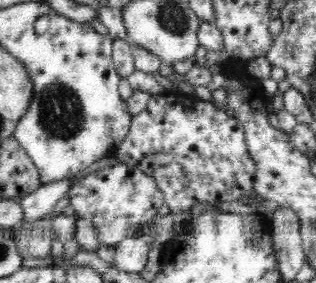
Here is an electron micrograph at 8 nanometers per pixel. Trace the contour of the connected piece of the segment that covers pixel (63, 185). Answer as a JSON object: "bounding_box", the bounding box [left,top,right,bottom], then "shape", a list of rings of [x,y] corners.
{"bounding_box":[20,178,72,223],"shape":[[[72,178],[61,179],[49,184],[42,184],[36,191],[22,197],[20,200],[24,211],[22,222],[33,223],[37,220],[48,219],[56,204],[70,190],[71,180]]]}

